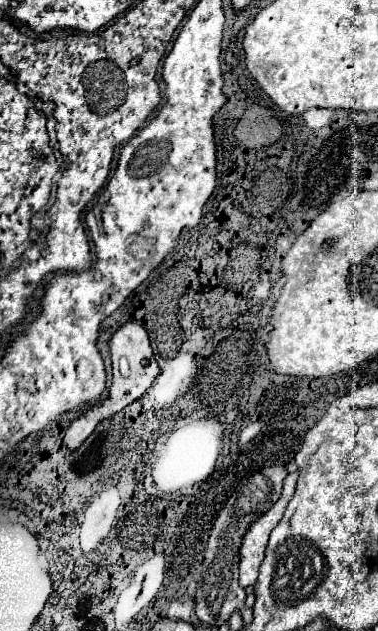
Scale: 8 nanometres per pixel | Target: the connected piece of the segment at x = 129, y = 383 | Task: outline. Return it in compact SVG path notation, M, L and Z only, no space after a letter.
M127 321L113 333L113 337L109 339L109 353L111 353L111 363L113 363L113 379L111 379L111 387L109 387L109 397L103 399L99 405L93 405L89 411L85 411L83 415L79 415L75 421L69 423L65 437L63 437L63 443L69 449L77 449L93 433L93 429L97 427L99 421L119 413L129 403L137 401L151 387L153 379L159 373L157 361L153 357L151 345L149 345L149 335L147 335L145 327L137 321Z

